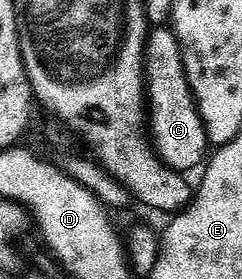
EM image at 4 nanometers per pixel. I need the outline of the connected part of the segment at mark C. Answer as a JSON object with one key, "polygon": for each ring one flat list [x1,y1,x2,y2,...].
{"polygon":[[156,28,149,33,144,73,146,110,150,115,150,128,152,124,150,142,156,153,171,170,189,172,188,170,194,169,195,166,203,167,210,154,210,143,184,71,180,41,171,29]]}

